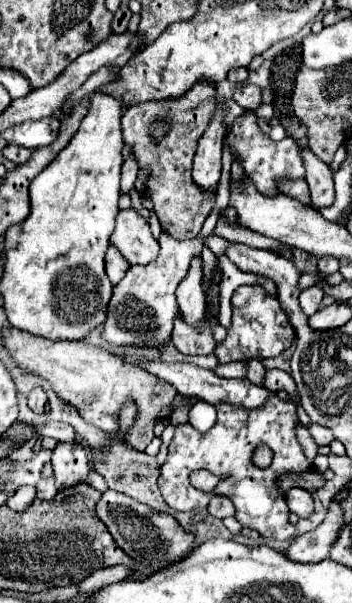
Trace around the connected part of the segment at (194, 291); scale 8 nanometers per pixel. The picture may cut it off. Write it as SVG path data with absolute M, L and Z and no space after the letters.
M191 258L187 276L177 286L177 304L187 322L203 322L205 318L205 292L203 292L203 260Z

